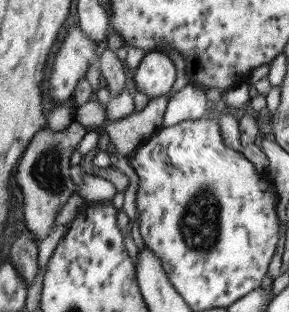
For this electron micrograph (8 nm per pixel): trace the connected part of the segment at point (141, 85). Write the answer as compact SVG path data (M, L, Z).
M160 51L149 52L142 54L139 65L135 67L134 85L136 91L148 98L160 97L173 88L175 75L174 65L165 54Z

